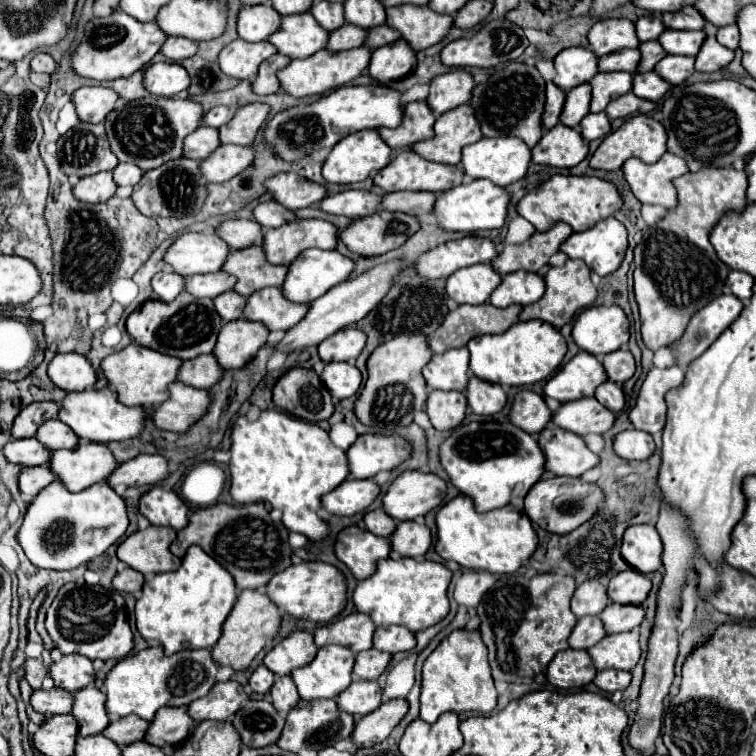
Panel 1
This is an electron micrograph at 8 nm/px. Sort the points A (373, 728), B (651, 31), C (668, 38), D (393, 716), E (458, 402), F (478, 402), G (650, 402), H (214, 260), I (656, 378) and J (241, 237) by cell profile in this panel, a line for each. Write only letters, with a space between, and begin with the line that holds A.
A D
B
C
E
F
G I
H
J

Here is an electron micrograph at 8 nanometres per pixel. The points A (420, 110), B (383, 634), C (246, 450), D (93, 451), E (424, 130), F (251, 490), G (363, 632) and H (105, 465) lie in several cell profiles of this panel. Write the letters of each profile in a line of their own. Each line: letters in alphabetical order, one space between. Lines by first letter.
A E
B
C F
D H
G

